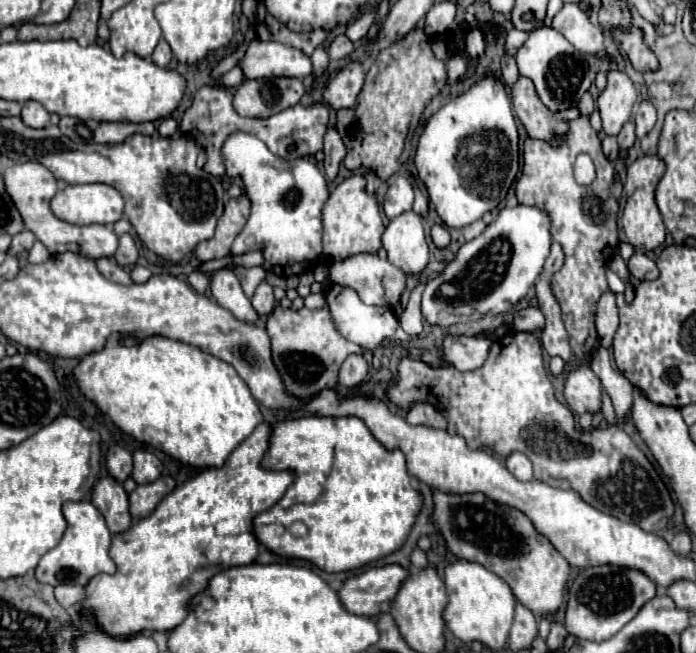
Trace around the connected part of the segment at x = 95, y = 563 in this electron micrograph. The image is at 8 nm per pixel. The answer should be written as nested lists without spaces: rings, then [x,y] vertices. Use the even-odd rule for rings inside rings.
[[[84,500],[84,502],[66,502],[64,504],[64,516],[66,516],[68,528],[66,528],[60,544],[56,548],[48,550],[42,556],[40,564],[36,566],[36,578],[40,582],[50,584],[50,586],[58,586],[58,584],[86,586],[100,572],[114,574],[116,564],[108,556],[112,534],[110,534],[106,522],[104,522],[104,516],[100,514],[100,510],[88,500]]]

